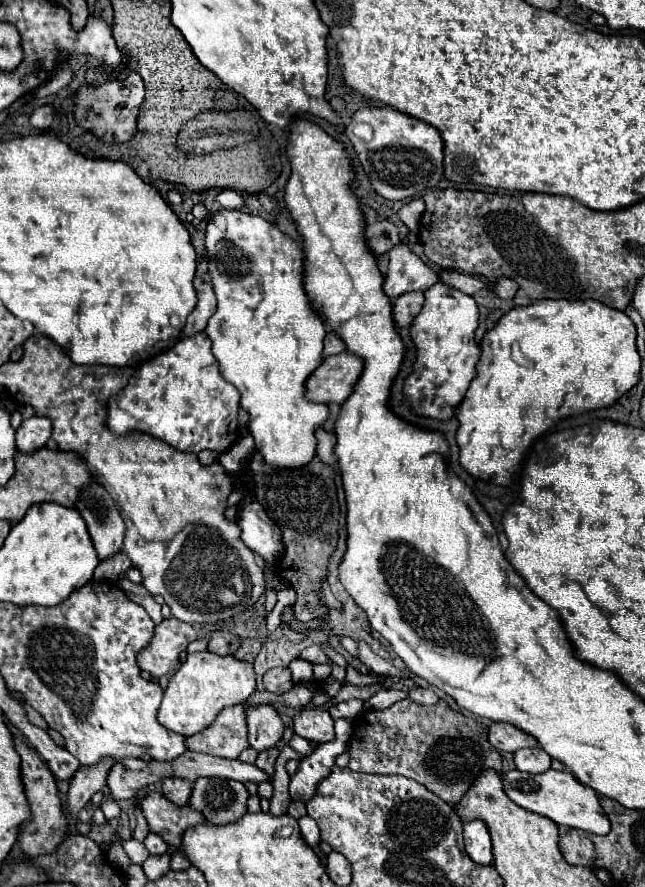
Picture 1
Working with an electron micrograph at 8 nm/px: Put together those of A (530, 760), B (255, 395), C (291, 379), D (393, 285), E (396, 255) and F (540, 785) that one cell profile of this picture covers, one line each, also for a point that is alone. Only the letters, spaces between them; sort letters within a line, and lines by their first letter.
A
B C
D E
F

